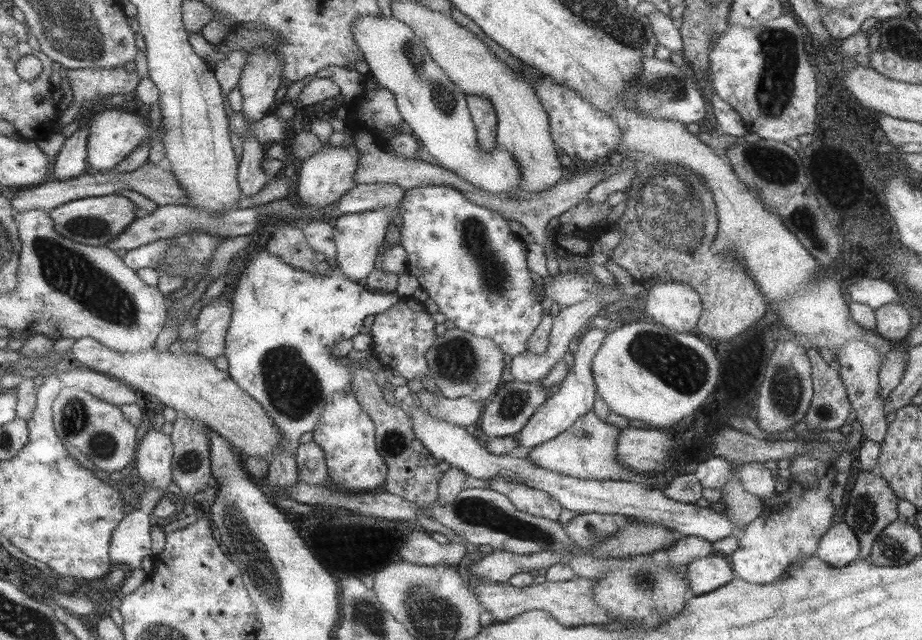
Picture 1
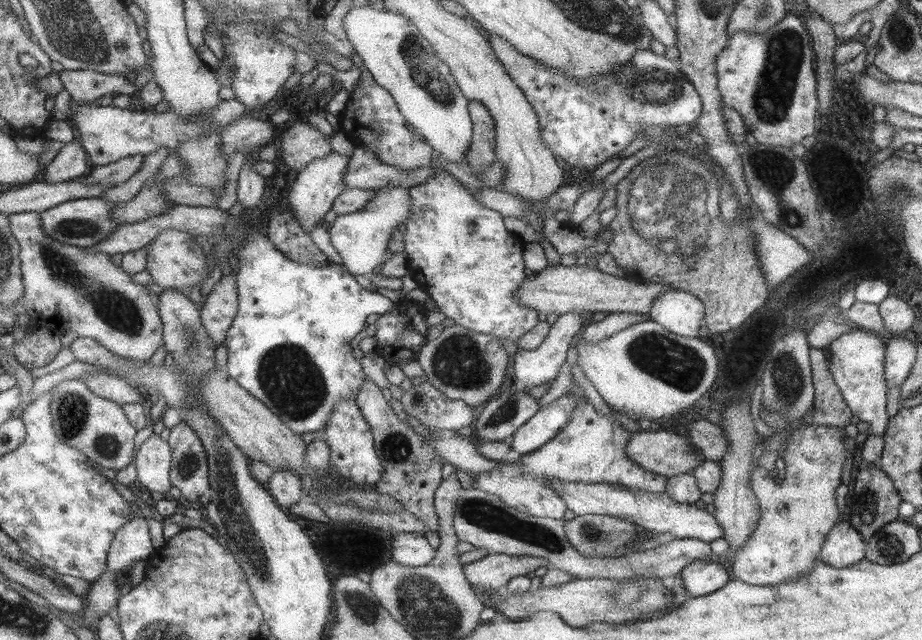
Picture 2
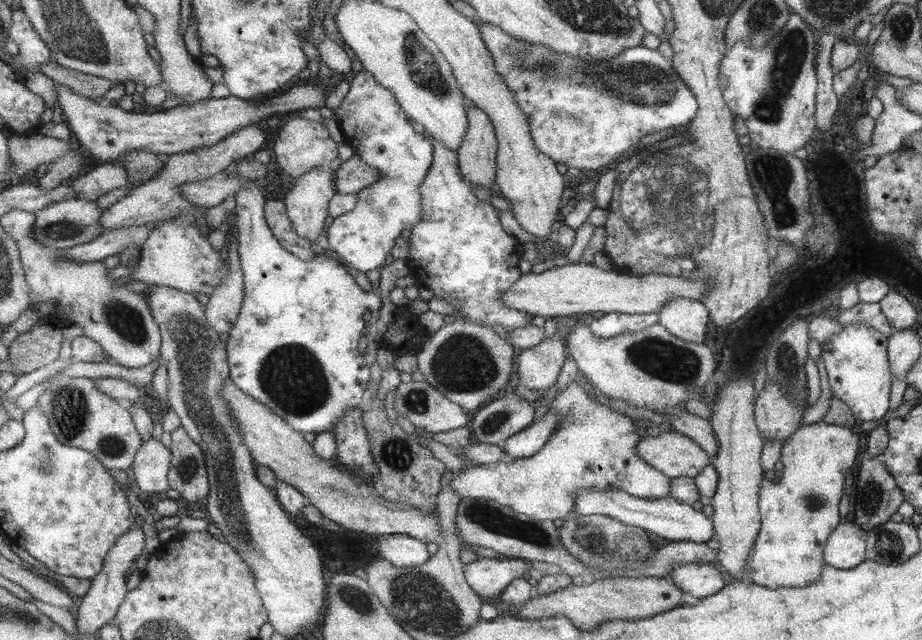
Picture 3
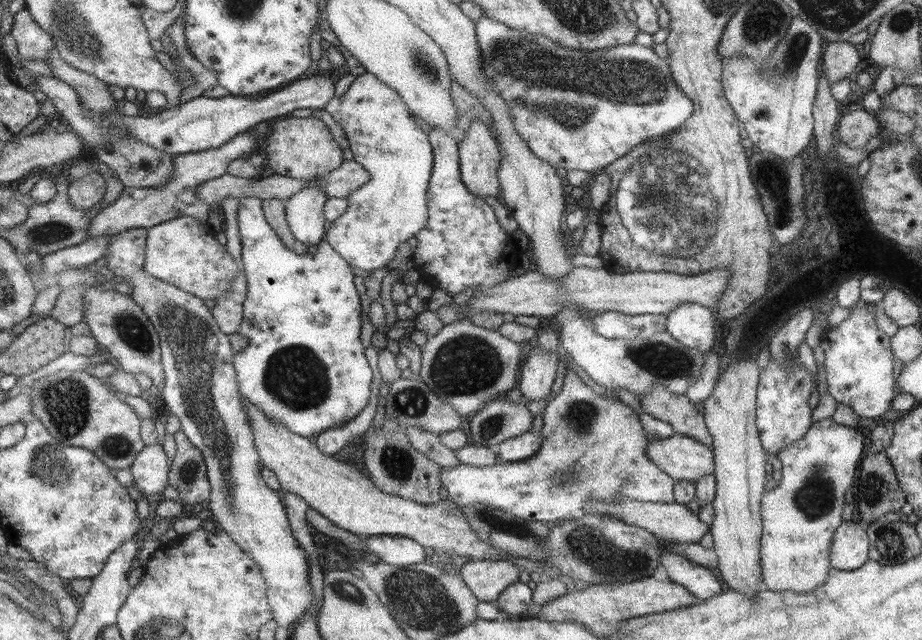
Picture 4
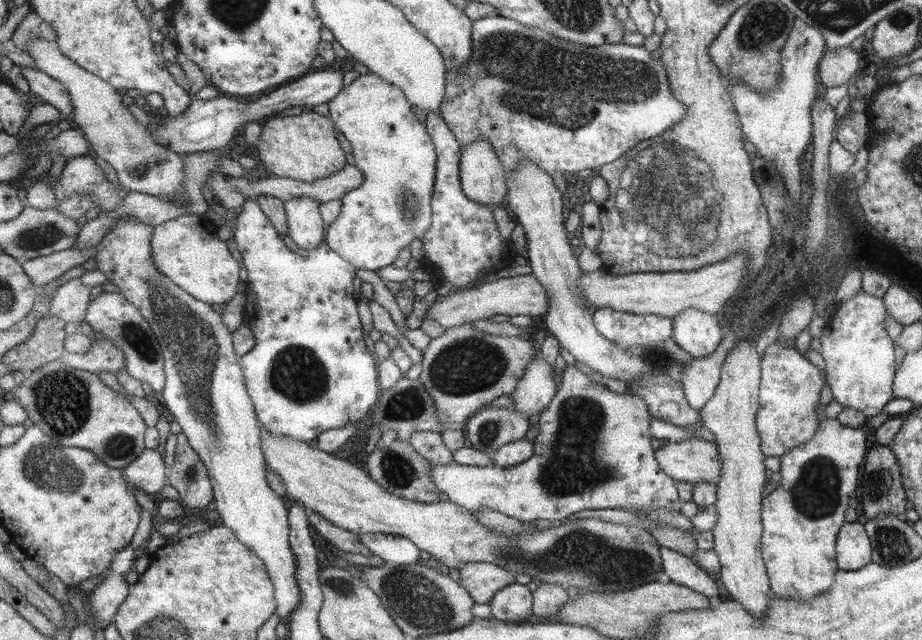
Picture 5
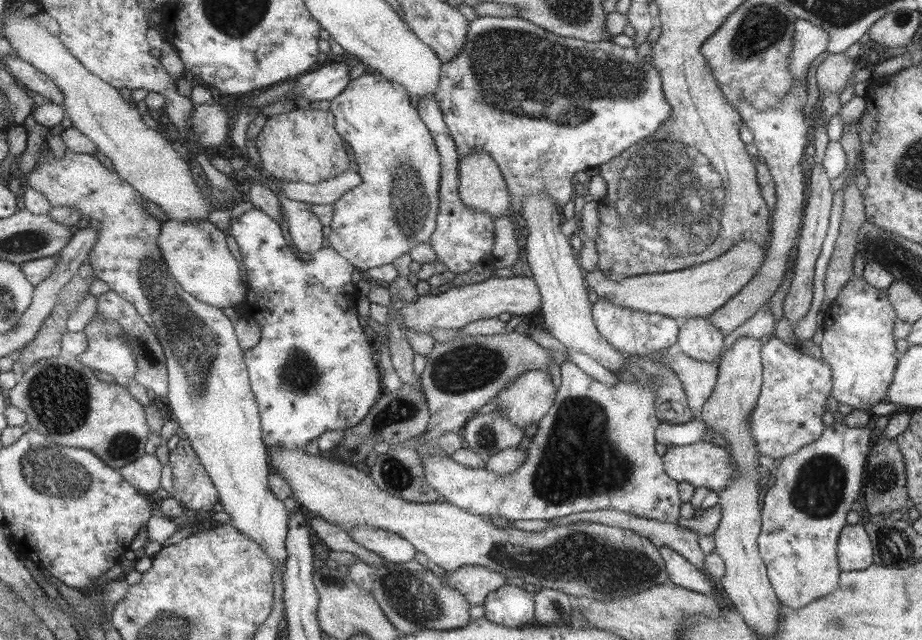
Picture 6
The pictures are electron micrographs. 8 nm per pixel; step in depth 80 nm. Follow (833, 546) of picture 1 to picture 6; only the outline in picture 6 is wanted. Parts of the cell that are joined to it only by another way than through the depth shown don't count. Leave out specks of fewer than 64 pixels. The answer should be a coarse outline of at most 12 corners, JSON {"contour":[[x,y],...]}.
{"contour":[[863,524],[844,526],[836,548],[840,571],[872,566],[875,549]]}

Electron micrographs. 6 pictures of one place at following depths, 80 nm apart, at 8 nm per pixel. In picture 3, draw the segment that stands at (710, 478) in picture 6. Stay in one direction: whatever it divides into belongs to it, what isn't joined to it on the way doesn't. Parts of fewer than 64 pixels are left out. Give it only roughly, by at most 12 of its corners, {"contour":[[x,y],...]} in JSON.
{"contour":[[672,430],[642,435],[642,461],[670,479],[711,461]]}

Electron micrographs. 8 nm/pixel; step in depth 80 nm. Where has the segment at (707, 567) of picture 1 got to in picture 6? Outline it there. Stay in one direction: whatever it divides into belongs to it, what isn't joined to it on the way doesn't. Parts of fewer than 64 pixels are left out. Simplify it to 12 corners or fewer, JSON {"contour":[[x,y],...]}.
{"contour":[[660,547],[672,585],[709,595],[701,571],[669,547]]}

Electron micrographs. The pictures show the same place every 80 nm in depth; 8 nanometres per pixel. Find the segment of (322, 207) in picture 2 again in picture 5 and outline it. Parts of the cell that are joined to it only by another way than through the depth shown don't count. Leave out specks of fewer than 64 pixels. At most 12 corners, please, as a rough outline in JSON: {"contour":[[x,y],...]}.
{"contour":[[314,198],[284,200],[286,234],[303,250],[324,242]]}

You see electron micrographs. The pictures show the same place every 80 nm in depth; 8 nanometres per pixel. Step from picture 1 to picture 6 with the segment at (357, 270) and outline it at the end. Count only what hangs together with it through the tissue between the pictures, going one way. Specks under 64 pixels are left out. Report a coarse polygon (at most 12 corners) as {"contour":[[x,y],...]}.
{"contour":[[403,86],[329,101],[360,183],[325,245],[366,271],[436,230],[442,158]]}

